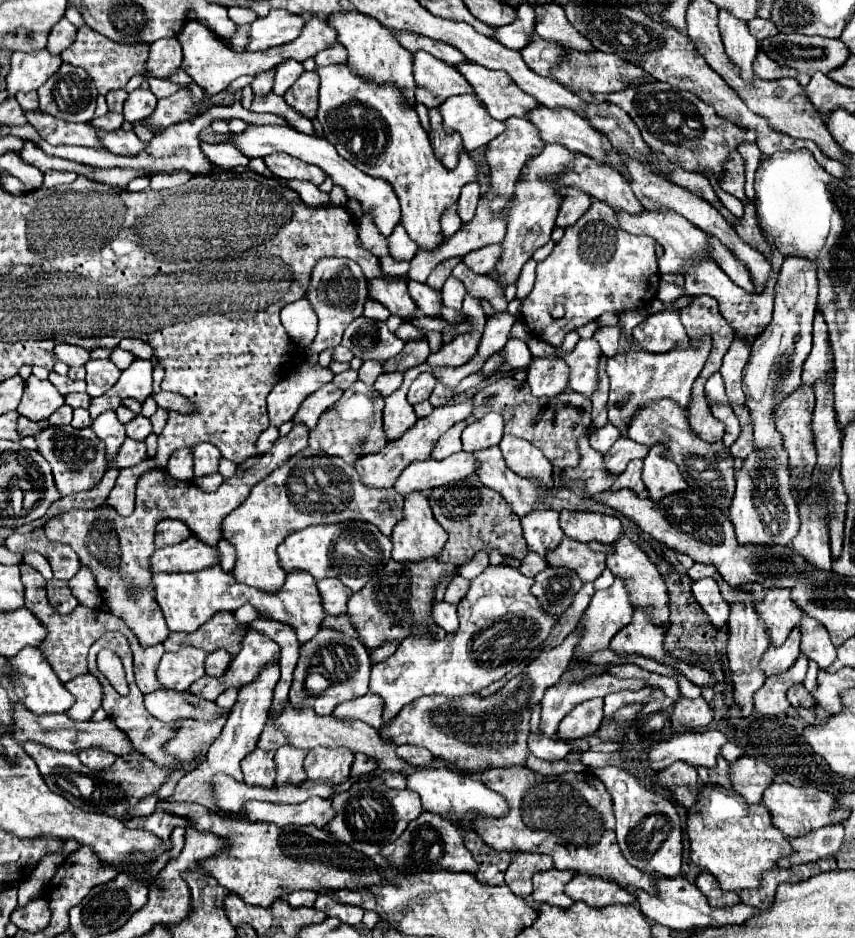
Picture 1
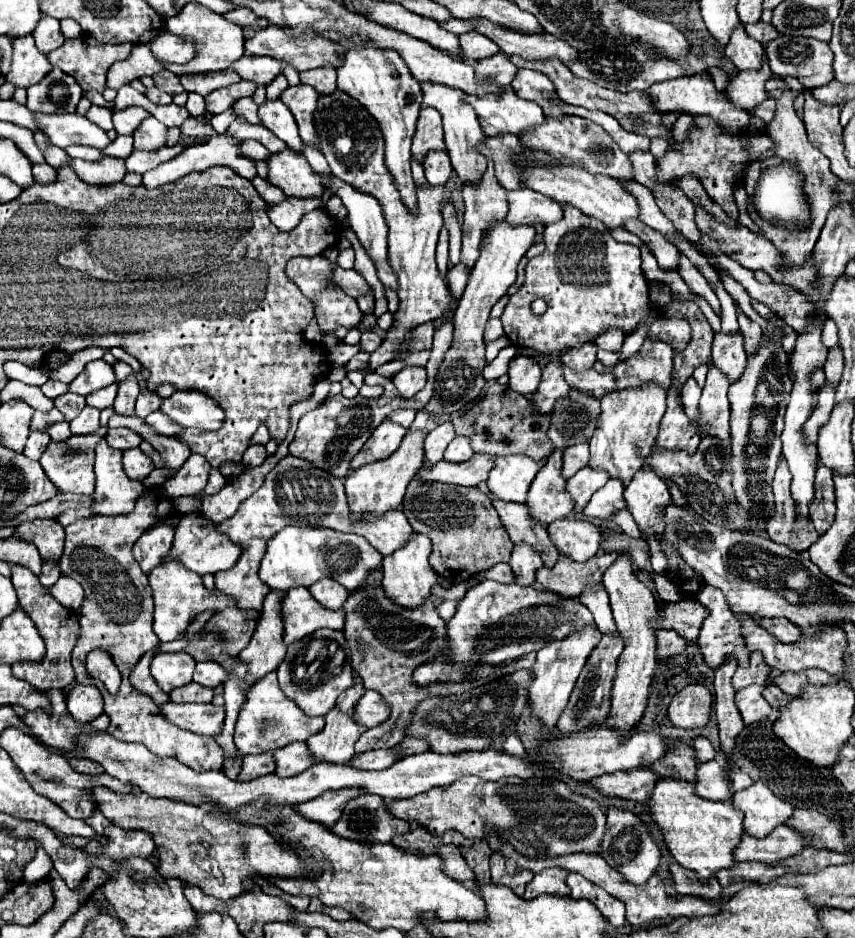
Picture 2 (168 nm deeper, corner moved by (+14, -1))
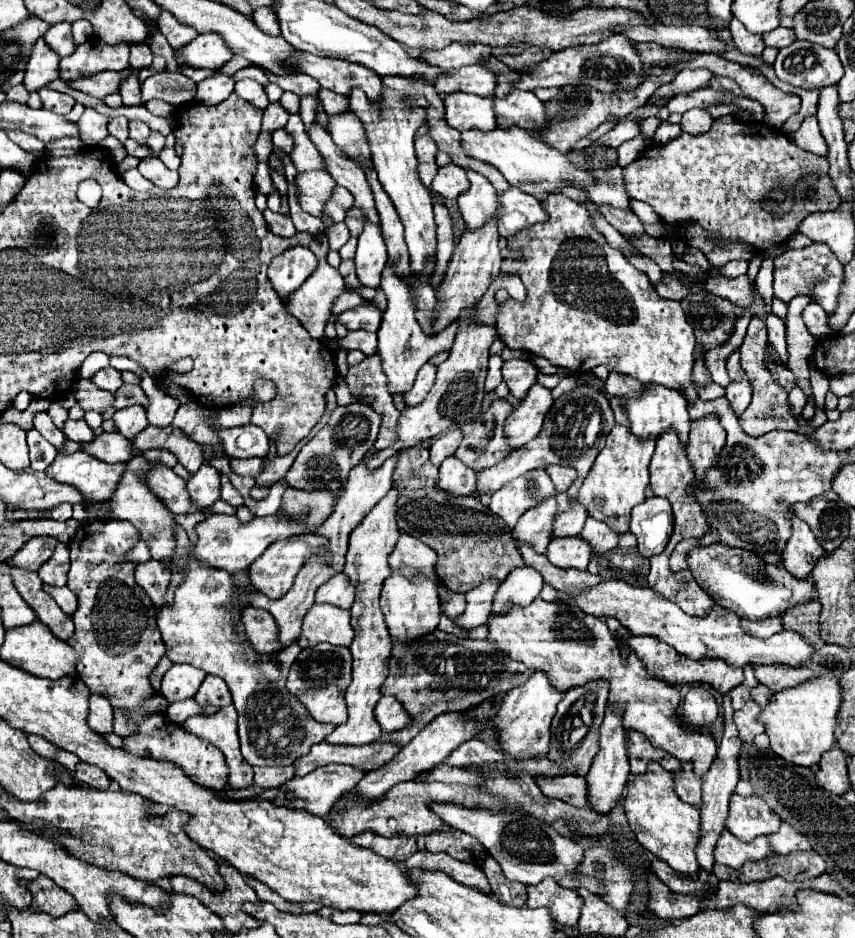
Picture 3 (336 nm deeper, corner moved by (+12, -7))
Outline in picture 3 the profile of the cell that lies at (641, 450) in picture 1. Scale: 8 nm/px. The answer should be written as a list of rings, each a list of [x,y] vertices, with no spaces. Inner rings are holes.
[[[566,492],[558,494],[558,516],[554,522],[554,536],[578,536],[582,532],[586,510],[578,498],[568,498]]]

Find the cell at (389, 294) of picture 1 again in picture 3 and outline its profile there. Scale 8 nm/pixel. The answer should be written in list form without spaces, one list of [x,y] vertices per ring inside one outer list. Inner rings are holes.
[[[318,234],[310,246],[310,250],[318,256],[318,268],[316,272],[304,282],[304,286],[300,286],[296,292],[292,292],[288,298],[286,298],[286,304],[288,304],[288,310],[302,322],[302,326],[308,330],[308,334],[316,340],[324,340],[324,328],[326,328],[326,322],[328,318],[332,316],[332,306],[336,302],[336,298],[346,292],[344,288],[344,278],[340,276],[340,272],[336,268],[332,268],[328,262],[326,262],[326,254],[328,254],[328,240],[324,234]]]

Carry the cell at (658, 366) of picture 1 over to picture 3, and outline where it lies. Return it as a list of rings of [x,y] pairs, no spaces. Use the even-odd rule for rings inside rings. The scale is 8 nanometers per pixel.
[[[616,424],[608,438],[606,446],[598,452],[582,488],[580,488],[580,502],[586,506],[588,514],[594,518],[604,518],[616,532],[628,532],[630,510],[644,502],[646,486],[648,486],[648,464],[654,454],[656,440],[652,438],[638,438],[630,432],[628,426]]]

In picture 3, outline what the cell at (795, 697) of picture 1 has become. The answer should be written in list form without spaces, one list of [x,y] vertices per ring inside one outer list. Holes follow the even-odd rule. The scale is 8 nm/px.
[[[758,684],[756,688],[752,688],[750,696],[752,696],[752,700],[756,700],[756,702],[758,702],[758,704],[764,708],[764,706],[768,706],[768,702],[772,700],[774,692],[772,692],[772,690],[768,690],[764,684]]]

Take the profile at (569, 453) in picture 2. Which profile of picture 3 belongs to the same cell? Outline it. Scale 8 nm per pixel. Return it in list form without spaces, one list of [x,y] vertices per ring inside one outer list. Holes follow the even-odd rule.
[[[548,466],[546,472],[550,474],[556,486],[556,492],[566,492],[572,486],[572,482],[576,480],[576,470],[572,470],[570,466]]]

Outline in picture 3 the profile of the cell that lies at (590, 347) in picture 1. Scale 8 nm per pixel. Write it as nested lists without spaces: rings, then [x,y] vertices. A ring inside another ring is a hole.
[[[540,384],[532,386],[528,390],[528,396],[520,402],[520,406],[512,412],[512,416],[506,420],[506,436],[510,438],[510,446],[518,448],[536,438],[542,430],[544,416],[548,414],[554,398],[552,392]]]

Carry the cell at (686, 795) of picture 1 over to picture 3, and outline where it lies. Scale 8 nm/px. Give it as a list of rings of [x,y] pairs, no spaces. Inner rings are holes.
[[[562,776],[562,778],[540,778],[536,780],[540,790],[544,790],[544,794],[548,794],[548,798],[560,798],[562,802],[568,802],[572,806],[588,806],[588,810],[592,810],[590,802],[588,802],[588,782],[584,776]]]

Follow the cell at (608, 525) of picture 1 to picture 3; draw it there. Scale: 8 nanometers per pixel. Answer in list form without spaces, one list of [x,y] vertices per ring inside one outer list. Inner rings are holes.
[[[580,536],[554,538],[548,544],[546,556],[558,568],[578,568],[578,570],[586,570],[588,562],[590,562],[590,556],[592,556],[592,548]]]

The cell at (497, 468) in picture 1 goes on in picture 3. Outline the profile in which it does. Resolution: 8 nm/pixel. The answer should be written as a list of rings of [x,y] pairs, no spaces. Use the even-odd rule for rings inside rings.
[[[518,542],[518,550],[520,550],[526,566],[536,568],[542,574],[546,584],[550,584],[552,588],[556,588],[564,594],[578,594],[582,588],[600,582],[600,576],[590,574],[588,570],[558,568],[558,566],[550,564],[548,558],[544,554],[536,554],[536,550],[532,550],[532,546],[528,546],[528,542]]]

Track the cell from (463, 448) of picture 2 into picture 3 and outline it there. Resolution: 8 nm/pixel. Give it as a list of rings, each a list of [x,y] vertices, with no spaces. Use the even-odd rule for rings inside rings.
[[[448,456],[440,466],[440,480],[436,486],[448,490],[450,494],[470,496],[476,490],[476,476],[474,470],[464,466],[464,462],[456,456]]]

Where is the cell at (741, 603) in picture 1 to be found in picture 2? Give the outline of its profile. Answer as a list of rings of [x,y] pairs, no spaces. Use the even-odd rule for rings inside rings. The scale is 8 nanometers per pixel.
[[[728,660],[716,670],[714,676],[714,704],[716,704],[716,718],[718,718],[718,728],[720,728],[720,748],[722,752],[730,758],[732,750],[736,746],[736,738],[742,732],[744,724],[740,718],[738,708],[734,706],[734,688],[730,684],[738,664],[734,660]]]

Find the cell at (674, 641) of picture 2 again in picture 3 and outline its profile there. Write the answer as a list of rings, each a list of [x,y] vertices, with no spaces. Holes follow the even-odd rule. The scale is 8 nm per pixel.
[[[614,626],[610,630],[616,630],[616,634],[624,636],[628,640],[628,644],[634,648],[638,660],[644,664],[644,668],[648,670],[648,674],[652,674],[654,678],[660,678],[668,684],[682,684],[682,682],[704,682],[710,684],[712,688],[716,688],[718,692],[728,692],[734,686],[738,686],[744,680],[744,672],[742,668],[734,668],[728,666],[722,658],[700,658],[700,660],[690,660],[688,656],[678,654],[676,650],[672,650],[672,646],[660,642],[658,638],[652,636],[632,636],[628,630],[624,630],[622,626]]]

